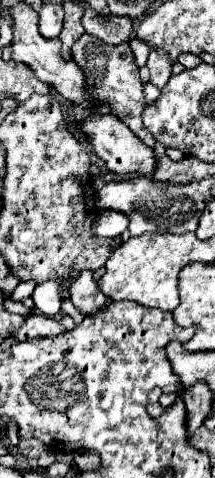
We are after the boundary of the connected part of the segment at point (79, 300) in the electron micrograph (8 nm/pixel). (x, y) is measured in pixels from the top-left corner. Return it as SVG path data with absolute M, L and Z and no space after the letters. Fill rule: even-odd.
M83 270L69 286L71 290L71 302L75 304L75 308L79 308L79 312L91 316L95 312L101 312L103 308L107 308L107 298L103 296L103 292L97 288L95 280L93 280L93 270Z

